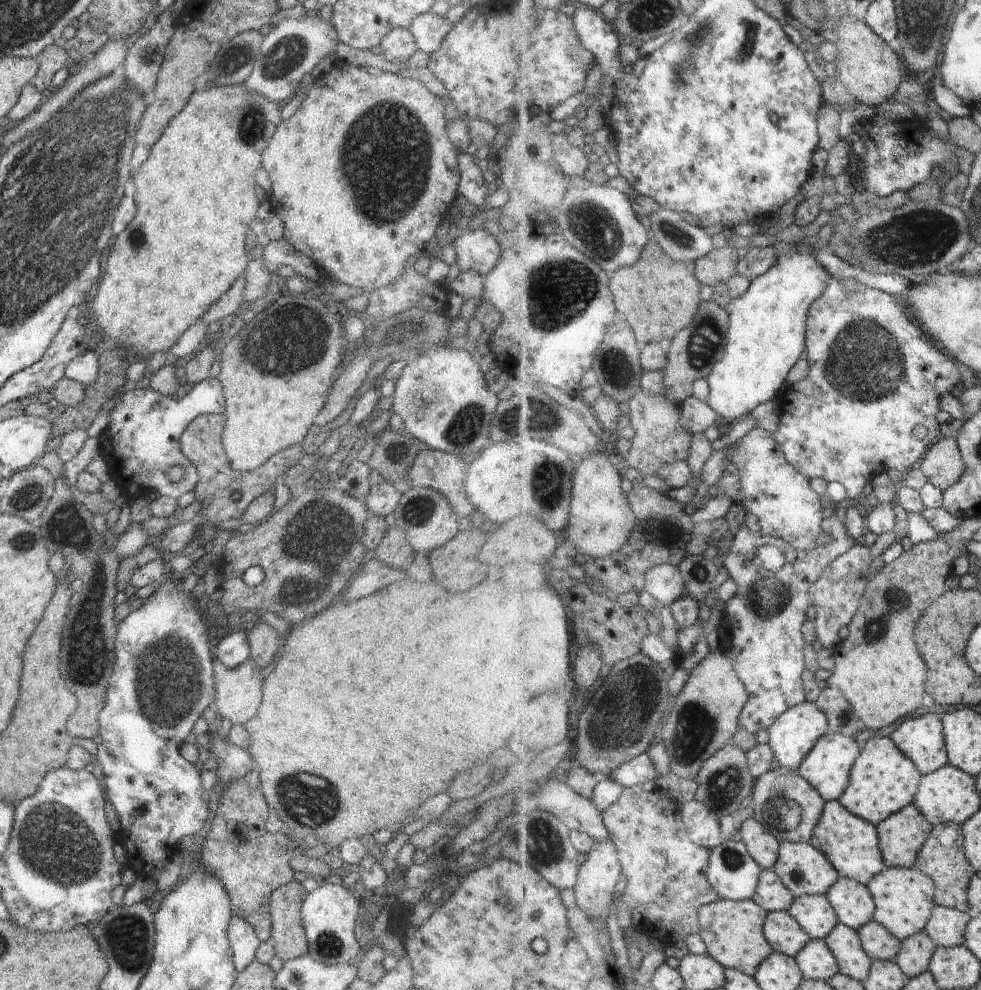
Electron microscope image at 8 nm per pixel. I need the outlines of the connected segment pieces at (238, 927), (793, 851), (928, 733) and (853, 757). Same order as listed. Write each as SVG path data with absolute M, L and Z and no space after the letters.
M236 915L231 916L227 939L233 950L233 963L236 970L238 972L244 970L255 960L255 954L261 940L254 932L252 925L248 924L247 920Z
M784 841L775 869L796 897L827 895L841 879L839 869L827 857L827 853L811 842Z
M926 713L908 718L891 735L924 776L951 762L942 715Z
M829 732L819 740L811 754L804 759L802 766L799 768L800 774L815 785L828 803L841 800L847 788L851 786L851 772L856 761L863 754L862 750L863 746L858 746L854 737Z

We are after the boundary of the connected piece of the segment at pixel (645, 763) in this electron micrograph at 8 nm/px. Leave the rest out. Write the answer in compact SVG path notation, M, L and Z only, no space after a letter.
M646 752L644 756L637 756L634 760L624 764L609 779L625 787L632 787L636 784L653 786L660 777L658 767L650 758L650 753Z

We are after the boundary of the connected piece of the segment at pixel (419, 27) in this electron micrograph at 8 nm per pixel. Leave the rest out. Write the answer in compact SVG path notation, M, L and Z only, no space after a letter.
M422 14L410 25L410 32L417 42L417 48L431 55L440 48L443 38L452 30L452 23L438 14Z

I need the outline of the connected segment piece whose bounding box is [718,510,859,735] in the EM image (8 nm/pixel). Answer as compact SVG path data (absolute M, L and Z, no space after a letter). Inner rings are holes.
M834 510L830 512L828 520L824 520L824 532L830 537L829 543L814 550L800 550L782 538L768 536L764 533L754 534L754 530L750 529L750 526L744 525L742 532L736 538L730 558L722 561L722 565L729 570L730 576L734 577L738 583L739 589L738 594L727 604L726 613L718 628L720 648L732 660L740 678L744 684L747 684L748 692L751 694L751 699L743 710L740 724L748 727L754 734L768 732L785 712L807 700L803 676L806 672L808 640L804 640L802 628L810 616L810 606L814 606L814 604L810 604L810 588L814 586L814 582L820 580L828 566L850 552L859 541L849 531L847 520L842 520ZM766 544L780 546L786 554L786 564L776 572L767 570L758 562L758 550L764 548Z

